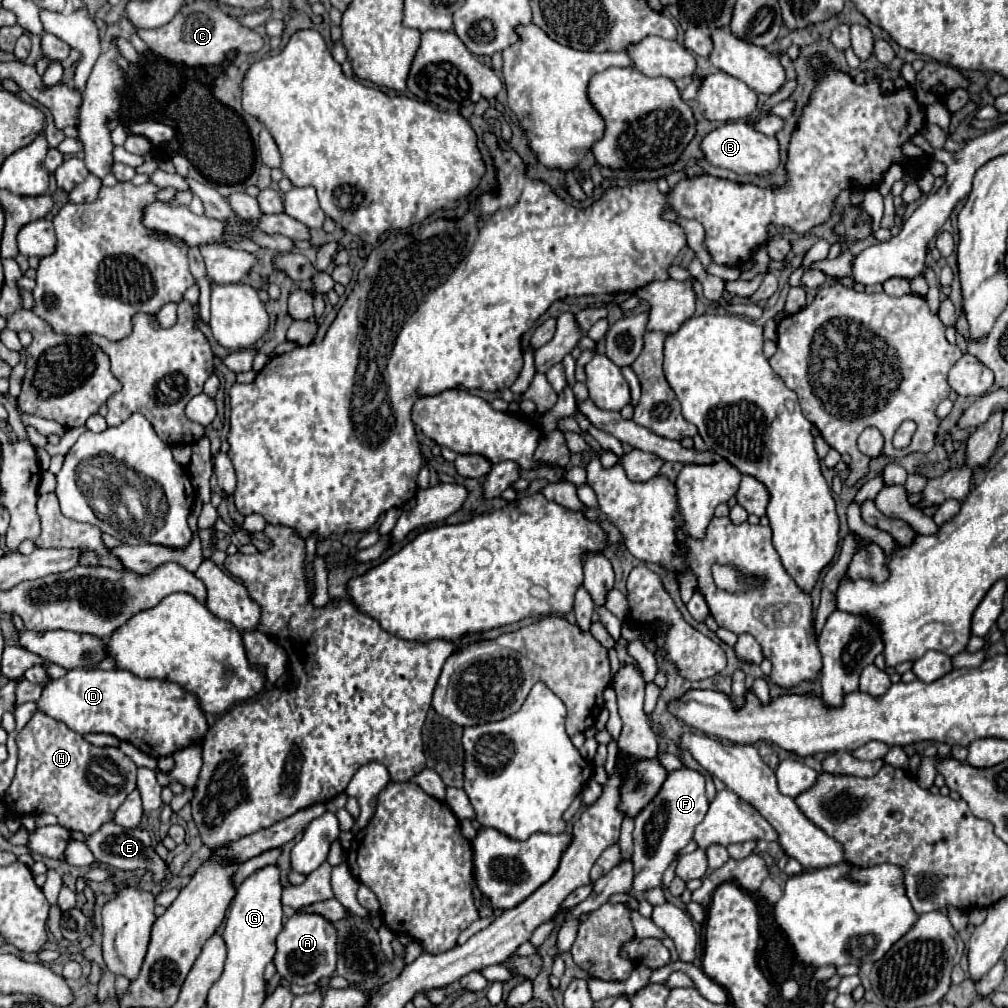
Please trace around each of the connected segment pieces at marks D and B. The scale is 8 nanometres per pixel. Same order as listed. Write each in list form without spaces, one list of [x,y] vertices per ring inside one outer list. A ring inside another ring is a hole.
[[[68,670],[64,678],[44,688],[36,704],[40,712],[64,722],[74,732],[106,732],[134,744],[152,758],[168,756],[192,742],[202,742],[208,730],[196,696],[174,682],[146,680],[126,670]]]
[[[744,120],[738,122],[726,122],[718,128],[714,128],[712,132],[708,132],[702,142],[700,148],[704,152],[704,158],[718,168],[728,168],[736,174],[766,174],[772,172],[778,162],[778,142],[774,138],[768,138],[756,130],[752,130]]]

